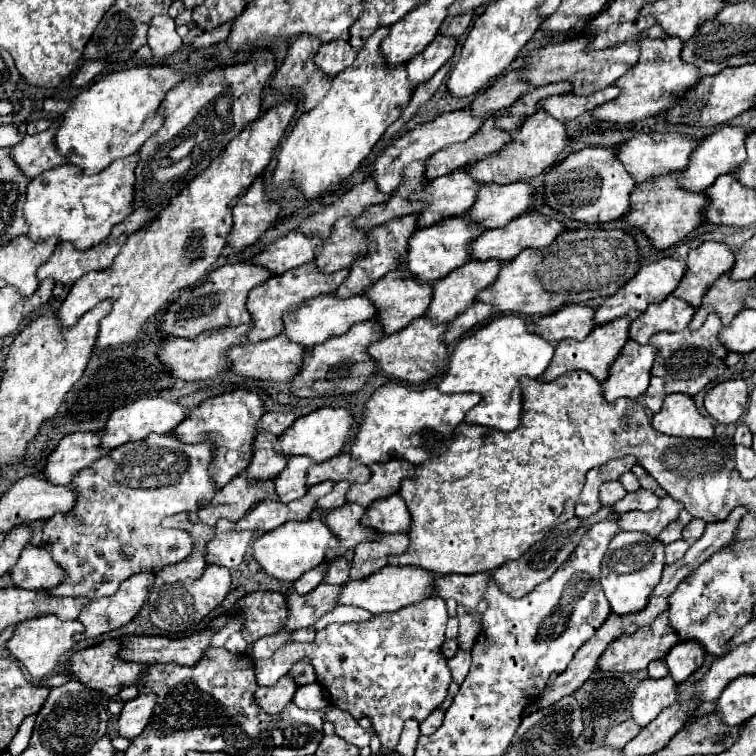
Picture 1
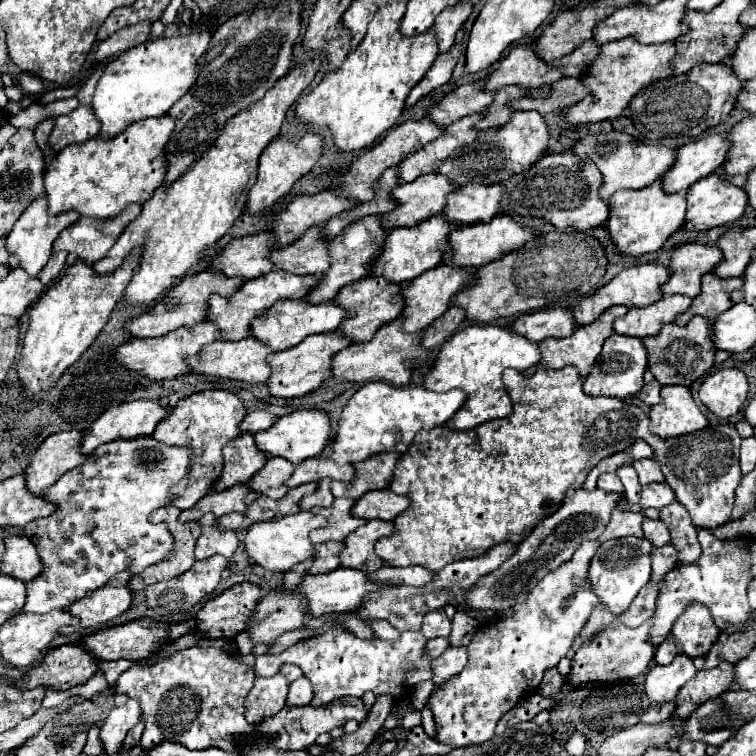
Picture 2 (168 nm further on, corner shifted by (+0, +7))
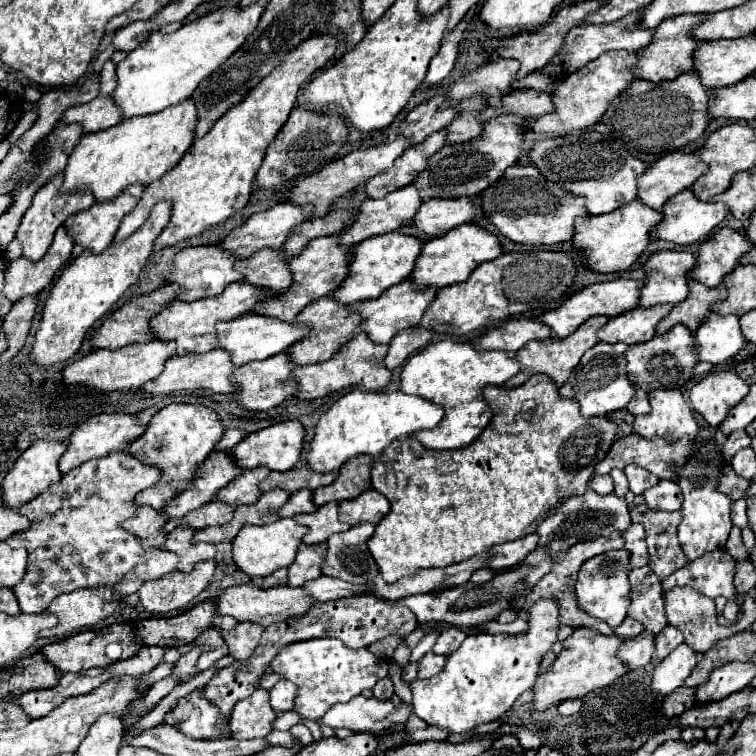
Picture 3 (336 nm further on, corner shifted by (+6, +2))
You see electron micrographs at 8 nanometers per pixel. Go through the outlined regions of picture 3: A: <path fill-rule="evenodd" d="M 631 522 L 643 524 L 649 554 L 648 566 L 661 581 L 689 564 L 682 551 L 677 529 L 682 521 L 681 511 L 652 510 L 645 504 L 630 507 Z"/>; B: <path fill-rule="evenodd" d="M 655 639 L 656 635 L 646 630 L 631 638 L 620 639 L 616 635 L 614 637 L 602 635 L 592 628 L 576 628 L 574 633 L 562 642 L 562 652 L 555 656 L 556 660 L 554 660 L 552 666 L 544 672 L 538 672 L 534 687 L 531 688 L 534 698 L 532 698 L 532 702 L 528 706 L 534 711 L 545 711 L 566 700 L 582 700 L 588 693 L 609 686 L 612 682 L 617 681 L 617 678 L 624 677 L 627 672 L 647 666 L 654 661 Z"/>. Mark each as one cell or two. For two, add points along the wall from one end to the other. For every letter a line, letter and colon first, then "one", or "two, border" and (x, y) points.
A: one
B: two, border (622, 639), (616, 654), (629, 670)

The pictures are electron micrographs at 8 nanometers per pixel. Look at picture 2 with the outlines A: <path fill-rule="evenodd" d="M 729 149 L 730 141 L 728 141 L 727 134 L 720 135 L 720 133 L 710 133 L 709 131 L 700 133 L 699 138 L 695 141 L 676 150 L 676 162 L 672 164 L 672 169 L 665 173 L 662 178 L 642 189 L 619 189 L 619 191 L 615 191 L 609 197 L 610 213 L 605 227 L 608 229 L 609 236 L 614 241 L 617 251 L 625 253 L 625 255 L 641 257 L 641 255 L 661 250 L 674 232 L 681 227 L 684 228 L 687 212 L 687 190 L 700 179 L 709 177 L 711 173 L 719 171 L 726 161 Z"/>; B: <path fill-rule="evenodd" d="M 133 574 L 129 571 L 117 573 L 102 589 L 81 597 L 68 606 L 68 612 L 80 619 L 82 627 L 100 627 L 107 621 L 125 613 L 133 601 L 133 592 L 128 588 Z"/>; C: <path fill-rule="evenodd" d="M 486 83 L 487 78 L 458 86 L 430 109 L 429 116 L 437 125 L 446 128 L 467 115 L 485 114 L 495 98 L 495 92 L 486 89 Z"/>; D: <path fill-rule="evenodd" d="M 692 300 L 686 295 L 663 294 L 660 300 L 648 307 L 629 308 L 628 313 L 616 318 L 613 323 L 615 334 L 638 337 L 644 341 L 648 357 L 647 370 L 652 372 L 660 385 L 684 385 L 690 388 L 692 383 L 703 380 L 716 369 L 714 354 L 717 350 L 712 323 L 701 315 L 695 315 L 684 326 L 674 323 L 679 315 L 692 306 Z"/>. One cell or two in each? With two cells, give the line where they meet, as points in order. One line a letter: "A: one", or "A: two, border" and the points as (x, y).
A: two, border (662, 178), (661, 185), (665, 192), (686, 191)
B: one
C: one
D: two, border (673, 322), (666, 323), (657, 333), (647, 336), (644, 340)

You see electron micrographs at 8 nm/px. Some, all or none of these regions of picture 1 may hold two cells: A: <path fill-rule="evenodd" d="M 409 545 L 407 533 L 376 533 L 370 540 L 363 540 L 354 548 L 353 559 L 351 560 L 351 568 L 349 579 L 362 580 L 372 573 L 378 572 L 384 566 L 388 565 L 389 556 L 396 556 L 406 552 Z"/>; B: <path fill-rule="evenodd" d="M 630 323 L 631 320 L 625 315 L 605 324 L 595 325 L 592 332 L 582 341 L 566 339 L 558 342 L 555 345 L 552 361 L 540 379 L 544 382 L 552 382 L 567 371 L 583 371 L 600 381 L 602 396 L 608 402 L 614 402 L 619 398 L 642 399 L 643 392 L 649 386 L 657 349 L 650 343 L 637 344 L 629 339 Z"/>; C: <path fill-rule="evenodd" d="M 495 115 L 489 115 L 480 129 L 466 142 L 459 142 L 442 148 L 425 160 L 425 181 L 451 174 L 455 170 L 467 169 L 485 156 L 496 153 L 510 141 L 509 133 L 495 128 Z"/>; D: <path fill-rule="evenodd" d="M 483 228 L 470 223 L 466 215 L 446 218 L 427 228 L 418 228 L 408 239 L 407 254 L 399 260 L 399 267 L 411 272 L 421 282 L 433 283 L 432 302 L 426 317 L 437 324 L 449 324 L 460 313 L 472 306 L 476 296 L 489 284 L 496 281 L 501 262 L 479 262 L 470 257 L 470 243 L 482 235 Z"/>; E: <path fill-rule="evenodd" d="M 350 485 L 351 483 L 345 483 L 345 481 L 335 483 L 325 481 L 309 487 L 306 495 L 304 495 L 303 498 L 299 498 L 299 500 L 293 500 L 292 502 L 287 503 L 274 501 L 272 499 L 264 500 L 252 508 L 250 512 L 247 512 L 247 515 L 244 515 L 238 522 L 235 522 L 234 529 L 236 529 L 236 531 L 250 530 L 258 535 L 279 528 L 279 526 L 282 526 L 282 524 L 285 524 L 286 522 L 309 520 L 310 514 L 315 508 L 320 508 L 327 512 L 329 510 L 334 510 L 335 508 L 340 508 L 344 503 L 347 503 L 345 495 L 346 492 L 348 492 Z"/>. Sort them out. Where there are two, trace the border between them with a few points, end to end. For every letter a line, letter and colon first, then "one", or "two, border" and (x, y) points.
A: one
B: two, border (629, 339), (611, 362), (607, 376), (601, 383)
C: one
D: two, border (471, 259), (452, 270), (433, 283)
E: two, border (334, 483), (331, 489), (315, 503), (317, 507)

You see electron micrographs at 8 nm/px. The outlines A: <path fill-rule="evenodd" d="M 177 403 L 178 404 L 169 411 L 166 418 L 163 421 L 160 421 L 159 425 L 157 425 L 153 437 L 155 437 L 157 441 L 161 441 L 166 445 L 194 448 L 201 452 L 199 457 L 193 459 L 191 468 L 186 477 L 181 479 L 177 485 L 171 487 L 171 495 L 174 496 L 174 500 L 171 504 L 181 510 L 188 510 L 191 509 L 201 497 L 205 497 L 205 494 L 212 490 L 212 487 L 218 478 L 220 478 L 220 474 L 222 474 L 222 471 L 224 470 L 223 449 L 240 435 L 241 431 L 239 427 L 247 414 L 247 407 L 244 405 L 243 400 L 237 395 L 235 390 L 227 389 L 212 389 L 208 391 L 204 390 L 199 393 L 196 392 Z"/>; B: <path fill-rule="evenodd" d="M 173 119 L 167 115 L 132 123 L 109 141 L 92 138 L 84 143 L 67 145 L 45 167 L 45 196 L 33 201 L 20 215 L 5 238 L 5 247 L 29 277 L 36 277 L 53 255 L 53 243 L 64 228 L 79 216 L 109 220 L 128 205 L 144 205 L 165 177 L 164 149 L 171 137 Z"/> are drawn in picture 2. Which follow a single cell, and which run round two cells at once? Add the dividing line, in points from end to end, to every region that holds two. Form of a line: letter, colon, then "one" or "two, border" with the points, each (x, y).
A: one
B: two, border (45, 196), (46, 211), (52, 216), (66, 211), (74, 211), (78, 216)

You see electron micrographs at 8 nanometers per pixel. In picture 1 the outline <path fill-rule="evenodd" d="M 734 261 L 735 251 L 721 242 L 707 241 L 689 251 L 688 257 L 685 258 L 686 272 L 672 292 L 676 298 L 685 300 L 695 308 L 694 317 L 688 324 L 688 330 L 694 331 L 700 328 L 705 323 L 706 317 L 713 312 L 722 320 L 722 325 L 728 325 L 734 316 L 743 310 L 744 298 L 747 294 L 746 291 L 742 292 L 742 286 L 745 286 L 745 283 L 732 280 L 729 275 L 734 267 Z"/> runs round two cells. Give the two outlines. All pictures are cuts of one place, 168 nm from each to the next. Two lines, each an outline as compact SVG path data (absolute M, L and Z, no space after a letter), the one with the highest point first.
M704 242L689 251L685 258L686 272L672 294L698 309L701 300L716 280L734 267L735 251L726 244Z
M729 273L720 276L716 283L705 292L701 305L695 309L694 317L688 324L688 330L700 328L709 314L718 315L722 325L732 322L734 316L745 307L744 298L746 291L742 292L743 281L732 280Z

